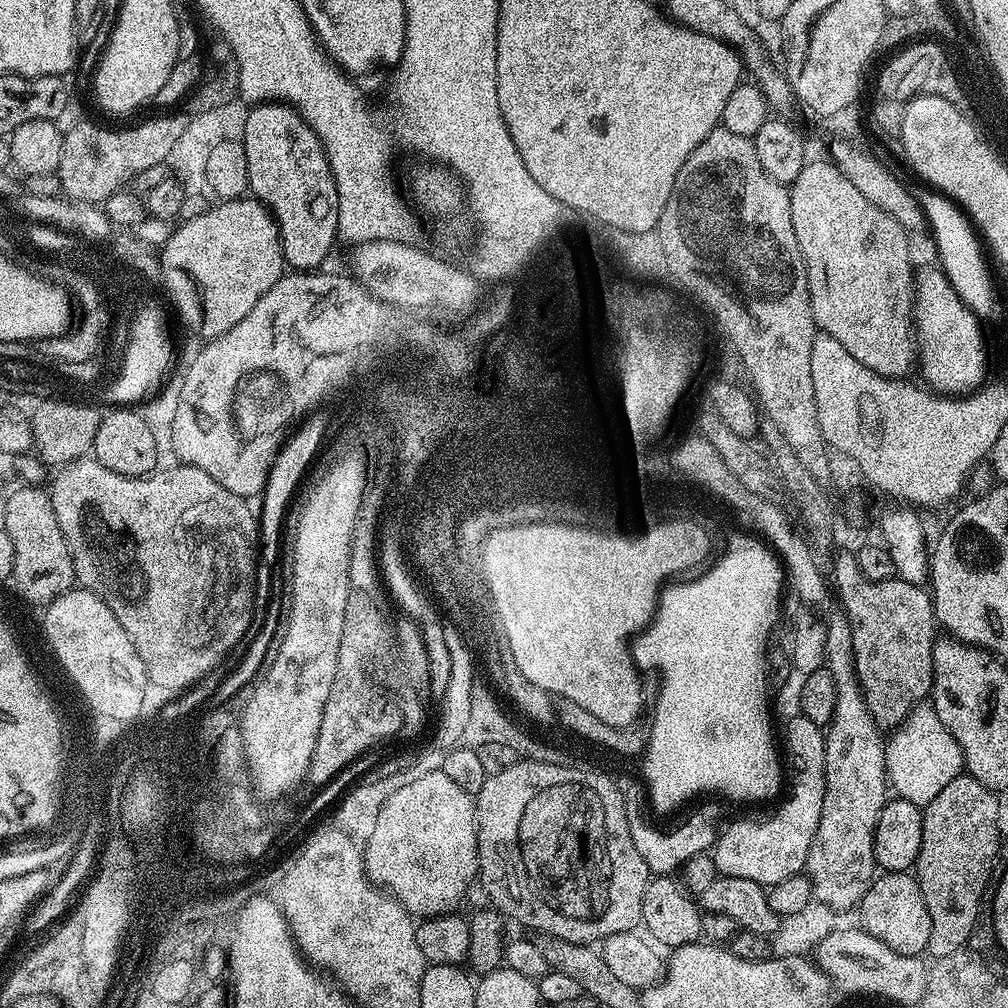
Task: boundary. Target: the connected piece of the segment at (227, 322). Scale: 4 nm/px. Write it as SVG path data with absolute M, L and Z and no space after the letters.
M237 198L235 200L225 200L209 207L206 214L198 214L198 218L190 218L183 221L179 226L180 229L169 238L158 252L160 262L159 275L162 278L162 285L170 290L170 302L172 303L175 315L180 316L180 320L193 332L196 336L201 336L201 341L207 342L216 336L226 334L226 330L230 330L234 326L238 326L238 322L242 322L242 318L246 318L246 314L250 314L250 310L254 310L254 302L258 302L258 298L262 298L262 294L266 294L266 290L270 290L270 286L274 286L274 282L278 282L280 277L285 275L286 265L284 263L284 251L280 245L280 231L276 225L276 217L269 212L265 204L260 203L255 198Z

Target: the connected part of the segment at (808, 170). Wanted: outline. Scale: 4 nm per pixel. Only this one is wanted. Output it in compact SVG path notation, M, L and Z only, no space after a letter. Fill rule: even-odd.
M809 159L801 168L801 172L790 184L790 218L794 222L794 234L798 238L798 246L802 250L802 258L806 266L806 278L808 279L808 293L810 294L810 310L817 329L823 335L834 338L834 342L842 342L846 351L852 357L858 358L862 366L874 370L874 374L882 374L891 380L907 377L908 371L913 371L918 360L918 349L914 339L914 267L912 268L912 248L908 245L909 233L890 214L878 210L874 202L870 202L854 187L854 182L842 174L842 170L832 163L831 159Z

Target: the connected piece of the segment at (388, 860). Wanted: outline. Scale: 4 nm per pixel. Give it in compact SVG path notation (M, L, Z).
M442 771L422 774L401 786L399 795L388 801L383 815L379 816L376 833L366 837L364 868L372 883L394 897L407 912L416 918L443 916L451 913L468 892L472 880L477 879L480 859L476 841L476 801L446 778Z

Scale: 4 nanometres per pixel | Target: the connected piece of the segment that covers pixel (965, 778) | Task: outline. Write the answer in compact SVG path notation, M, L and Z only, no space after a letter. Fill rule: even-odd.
M962 774L954 778L954 782L949 782L939 792L938 798L934 798L934 802L923 805L922 850L914 865L914 875L920 883L922 898L926 898L926 910L930 914L930 942L927 950L929 957L935 958L938 954L952 952L964 940L971 923L976 921L976 902L981 887L986 883L984 872L988 872L988 860L992 860L992 851L1002 848L1002 831L999 828L1002 811L996 796L993 789L982 786L982 782L972 776Z

